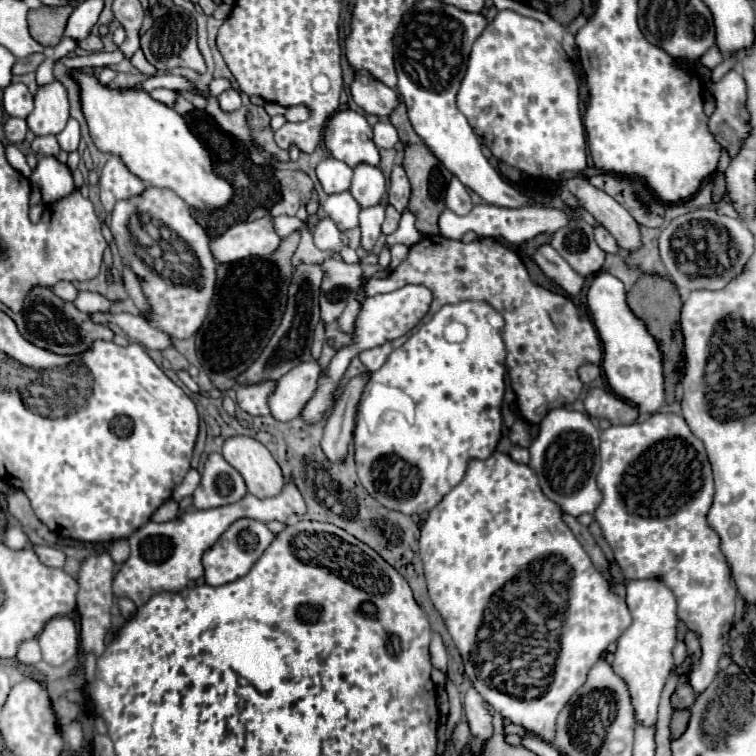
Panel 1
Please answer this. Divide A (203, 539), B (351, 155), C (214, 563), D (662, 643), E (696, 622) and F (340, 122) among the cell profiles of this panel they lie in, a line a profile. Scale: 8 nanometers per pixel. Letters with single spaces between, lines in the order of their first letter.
A
B F
C
D
E

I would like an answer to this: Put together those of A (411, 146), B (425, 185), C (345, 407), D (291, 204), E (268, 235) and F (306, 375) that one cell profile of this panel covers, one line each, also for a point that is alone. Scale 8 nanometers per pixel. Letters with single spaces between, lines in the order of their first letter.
A B
C
D
E
F

